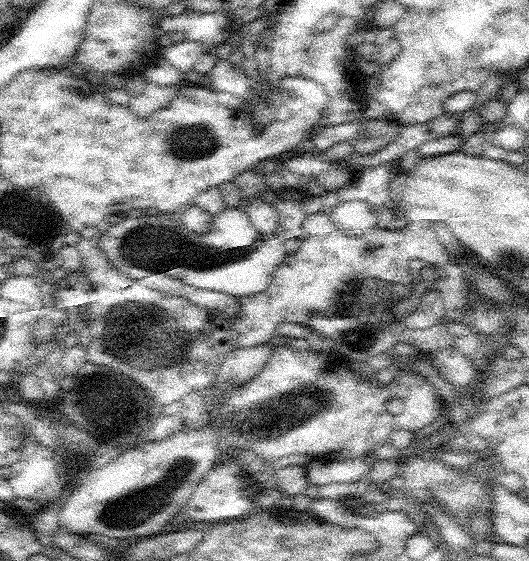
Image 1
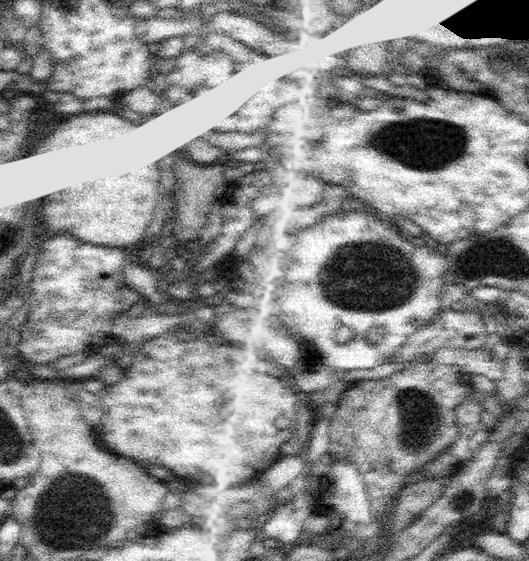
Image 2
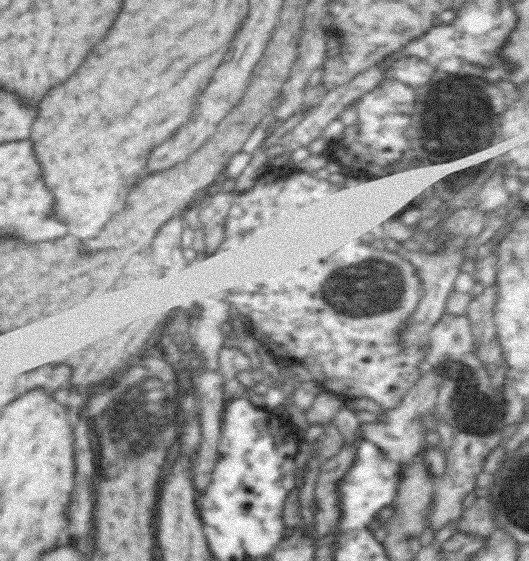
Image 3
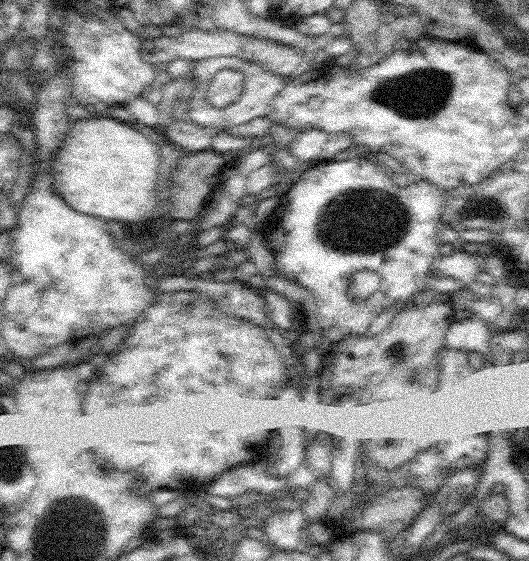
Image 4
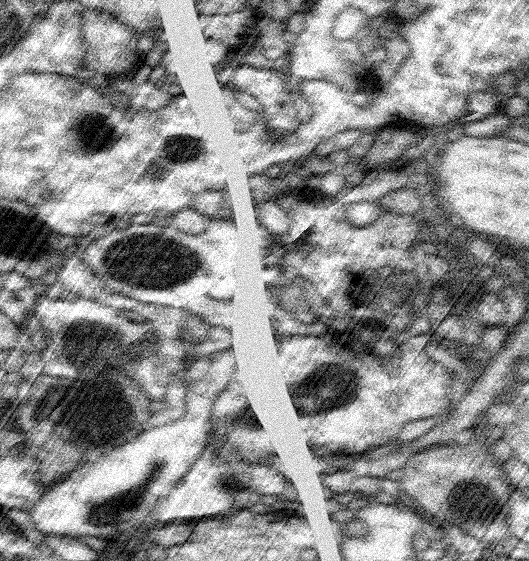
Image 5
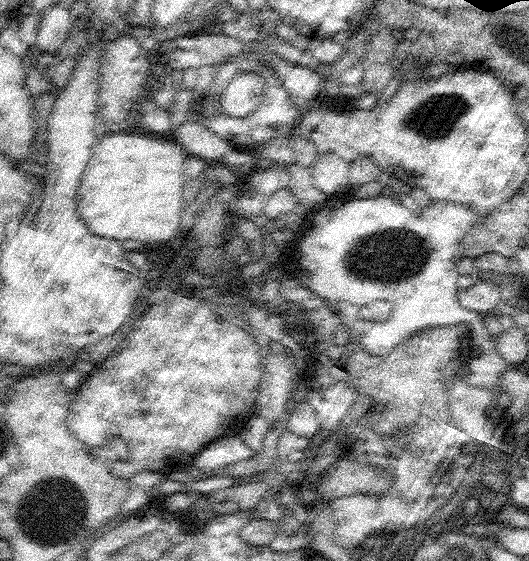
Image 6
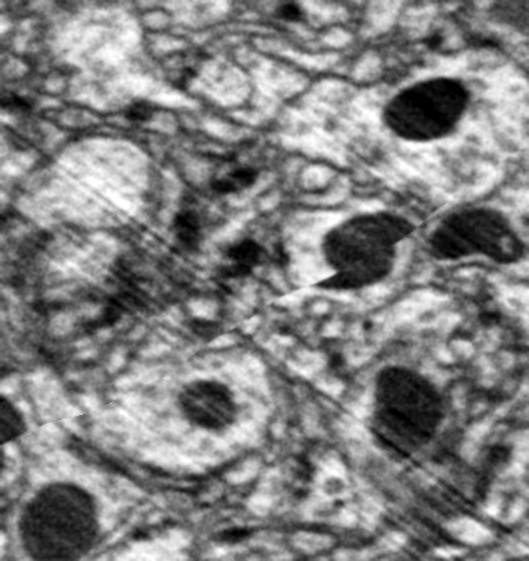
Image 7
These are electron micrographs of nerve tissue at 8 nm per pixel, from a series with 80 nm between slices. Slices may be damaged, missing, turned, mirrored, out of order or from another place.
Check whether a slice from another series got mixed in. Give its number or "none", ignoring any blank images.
3

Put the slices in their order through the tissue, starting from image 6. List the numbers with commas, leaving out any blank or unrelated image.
6, 4, 2, 7, 5, 1

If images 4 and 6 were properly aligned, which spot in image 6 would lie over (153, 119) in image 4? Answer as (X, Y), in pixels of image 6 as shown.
(168, 130)

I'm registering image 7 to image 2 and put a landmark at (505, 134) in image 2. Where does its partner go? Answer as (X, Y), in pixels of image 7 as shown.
(506, 89)

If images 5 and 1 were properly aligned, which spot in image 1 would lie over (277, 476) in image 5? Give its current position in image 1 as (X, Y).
(294, 479)

